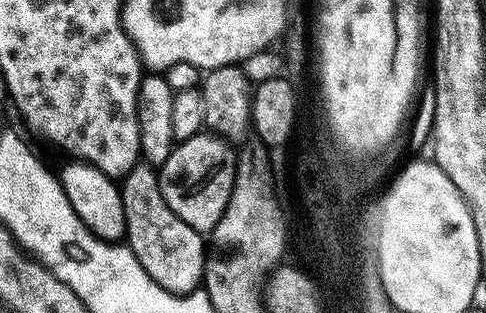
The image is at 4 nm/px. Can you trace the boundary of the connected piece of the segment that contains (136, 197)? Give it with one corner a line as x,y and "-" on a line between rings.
137,163
119,182
120,194
122,195
122,207
126,207
126,244
132,253
142,263
146,275
171,293
192,293
195,289
201,288
204,280
204,264
206,258
205,234
194,231
190,223
182,223
174,211
170,211
170,203
162,199
162,187
160,186
159,172
147,163

